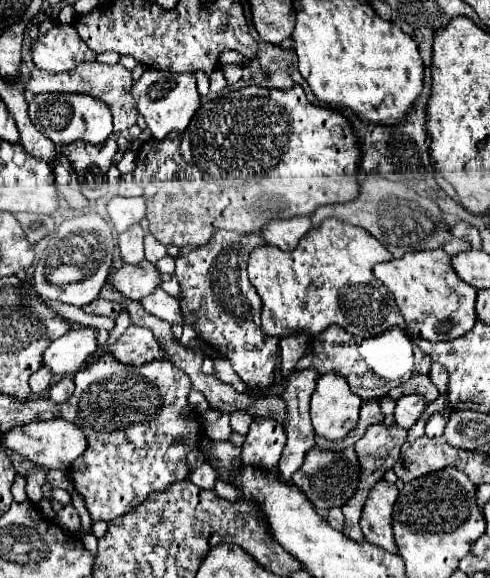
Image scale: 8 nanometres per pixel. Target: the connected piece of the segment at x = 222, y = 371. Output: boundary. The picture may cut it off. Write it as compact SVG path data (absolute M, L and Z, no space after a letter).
M214 356L214 376L224 382L224 384L230 384L236 392L246 392L246 384L240 380L240 376L232 370L232 364L228 358L224 356Z

